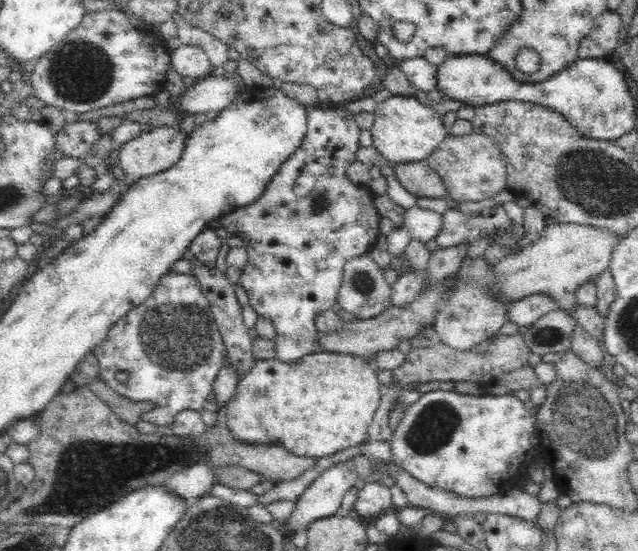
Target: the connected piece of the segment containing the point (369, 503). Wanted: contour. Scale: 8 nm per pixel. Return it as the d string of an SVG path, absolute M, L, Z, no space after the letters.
M380 481L364 483L352 507L360 516L378 516L393 508L392 493Z

